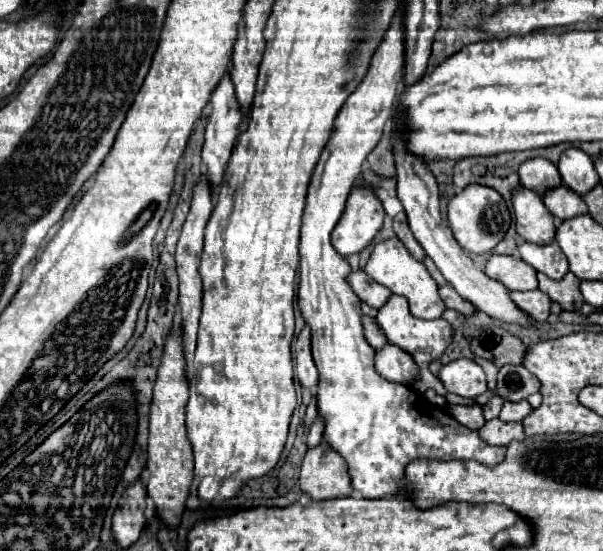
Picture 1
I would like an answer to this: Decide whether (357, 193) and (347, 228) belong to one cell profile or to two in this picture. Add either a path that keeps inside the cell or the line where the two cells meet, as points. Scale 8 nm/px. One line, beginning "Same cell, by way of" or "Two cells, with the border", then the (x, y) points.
Same cell, by way of (354, 211)

